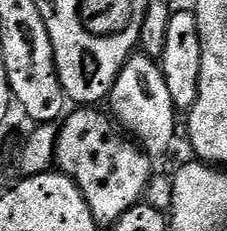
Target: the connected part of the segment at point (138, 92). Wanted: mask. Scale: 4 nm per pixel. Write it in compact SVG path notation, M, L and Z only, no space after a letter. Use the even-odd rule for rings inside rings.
M134 53L119 71L108 98L108 105L111 105L111 114L119 126L130 134L151 158L158 159L169 151L176 137L178 112L157 60L143 53Z

